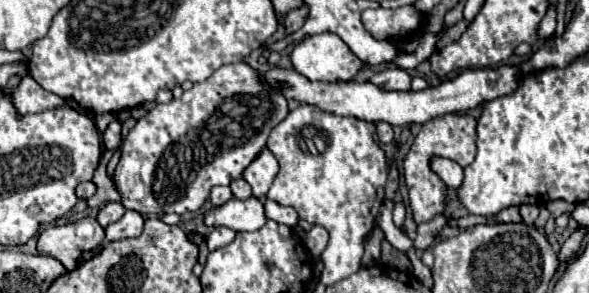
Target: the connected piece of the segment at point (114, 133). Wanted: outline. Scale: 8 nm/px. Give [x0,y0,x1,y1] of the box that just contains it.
[102,121,122,149]

